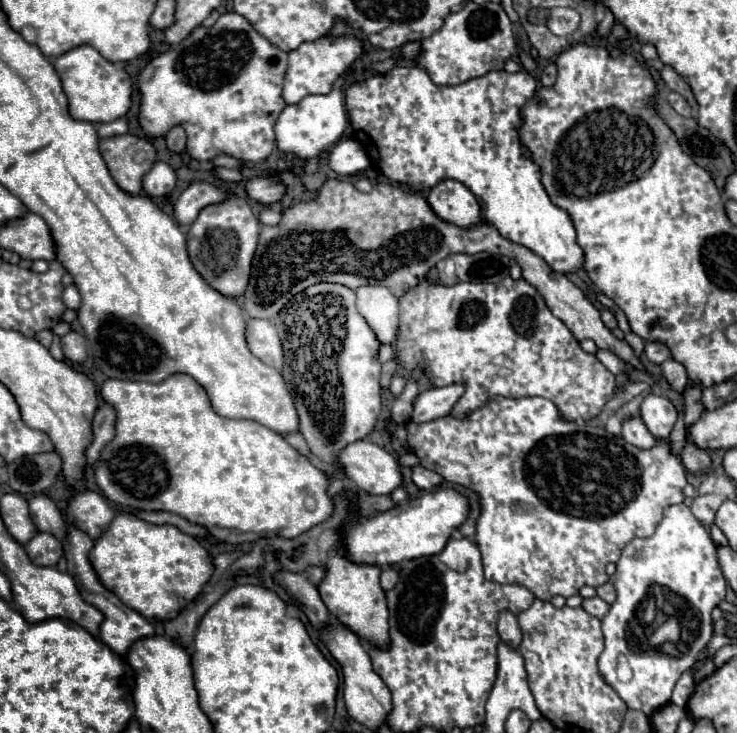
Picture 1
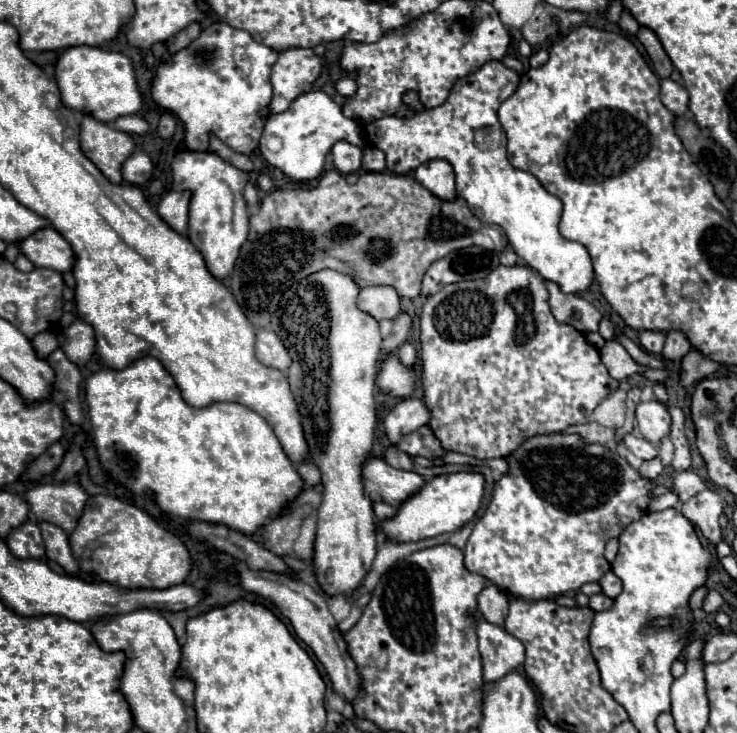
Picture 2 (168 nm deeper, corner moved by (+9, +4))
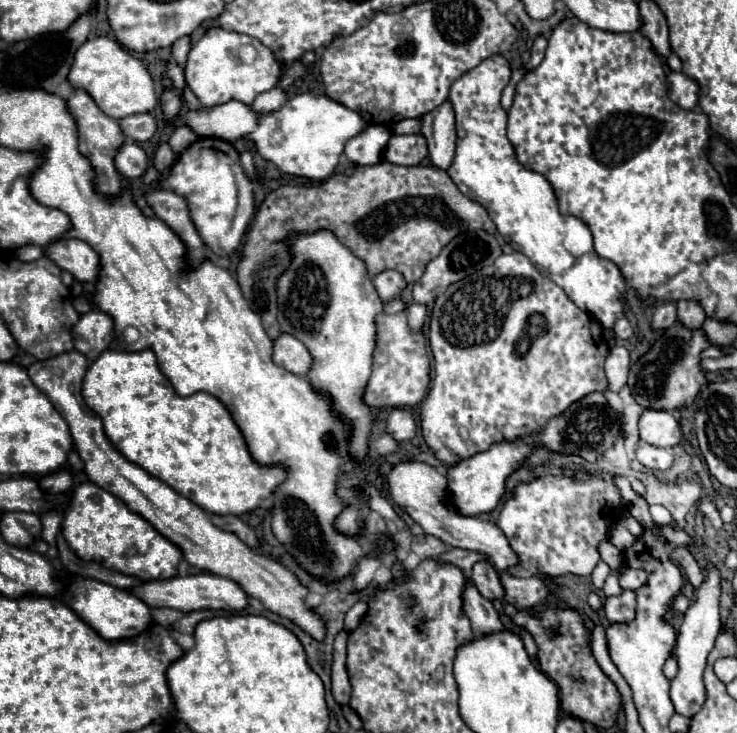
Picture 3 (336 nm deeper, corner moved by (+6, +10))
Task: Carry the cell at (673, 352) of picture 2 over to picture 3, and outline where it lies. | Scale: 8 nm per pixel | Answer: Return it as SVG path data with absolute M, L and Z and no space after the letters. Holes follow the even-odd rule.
M679 300L677 302L677 322L683 324L683 328L699 330L705 322L705 312L697 302L691 300Z

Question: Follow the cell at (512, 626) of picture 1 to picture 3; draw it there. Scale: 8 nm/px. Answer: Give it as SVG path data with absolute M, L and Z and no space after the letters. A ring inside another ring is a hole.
M477 562L471 572L471 582L479 590L479 594L491 602L505 598L505 588L501 584L499 572L491 562Z

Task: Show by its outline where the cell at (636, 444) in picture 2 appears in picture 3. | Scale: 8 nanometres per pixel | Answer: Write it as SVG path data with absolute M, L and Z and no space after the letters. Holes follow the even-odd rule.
M641 440L637 446L637 460L645 468L657 472L657 470L667 470L673 464L675 456L673 456L673 450L669 450L669 448L655 448Z

